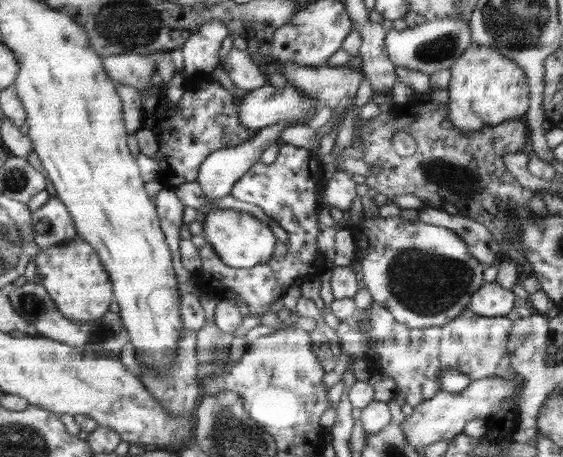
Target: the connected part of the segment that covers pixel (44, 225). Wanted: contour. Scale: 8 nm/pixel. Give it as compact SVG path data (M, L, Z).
M58 196L49 200L37 211L33 211L34 239L40 250L67 243L77 237L77 227L66 204Z

